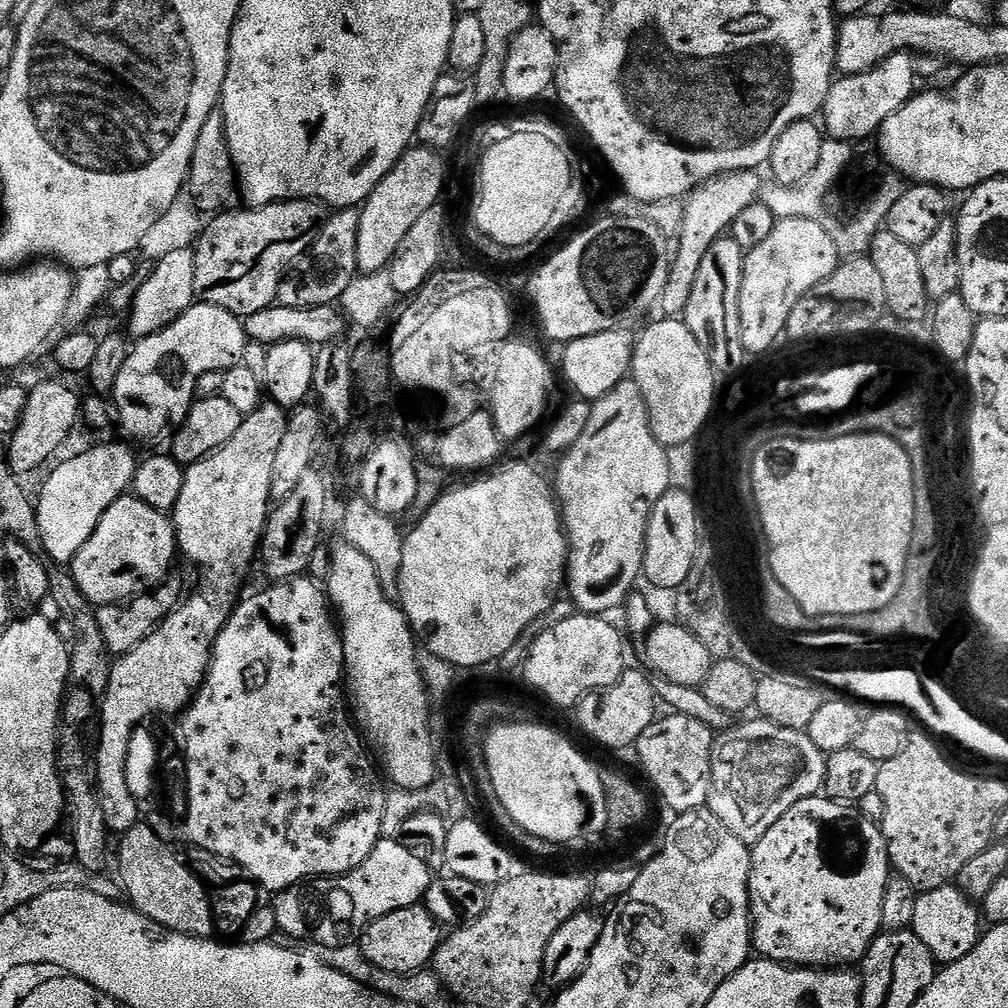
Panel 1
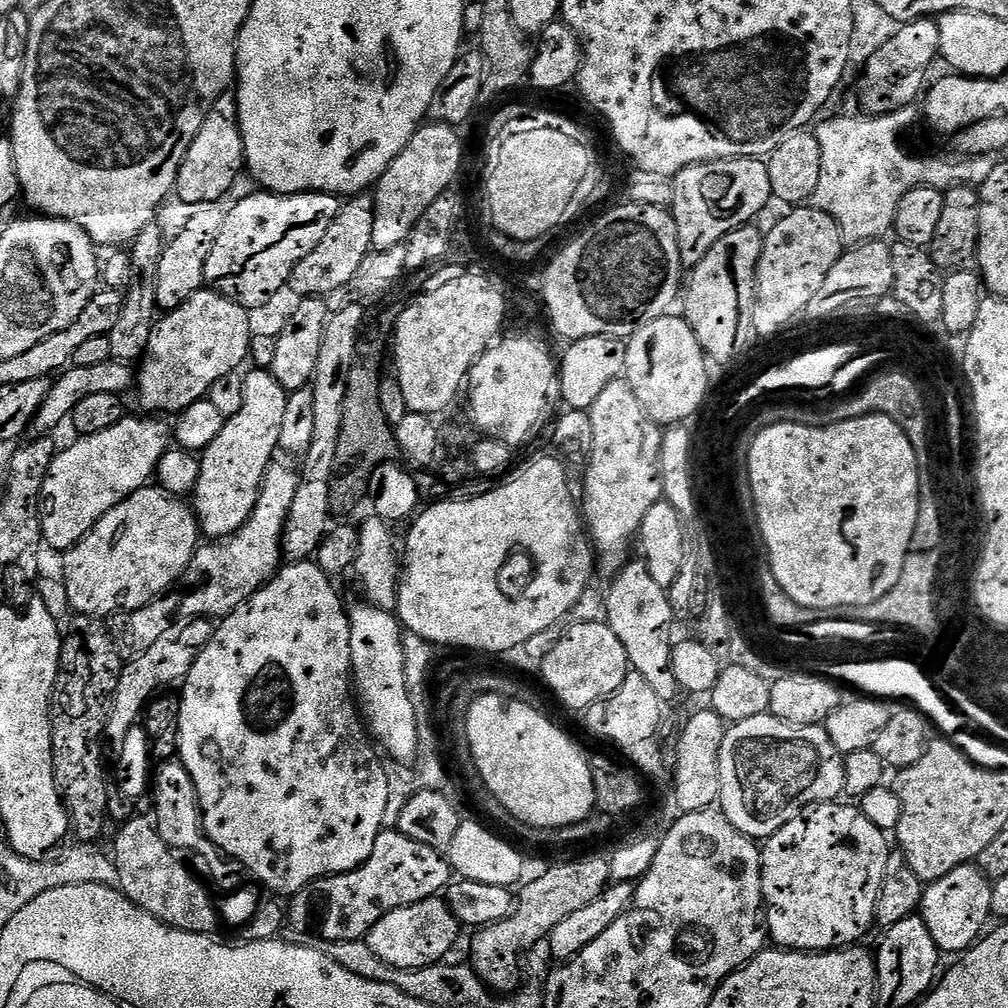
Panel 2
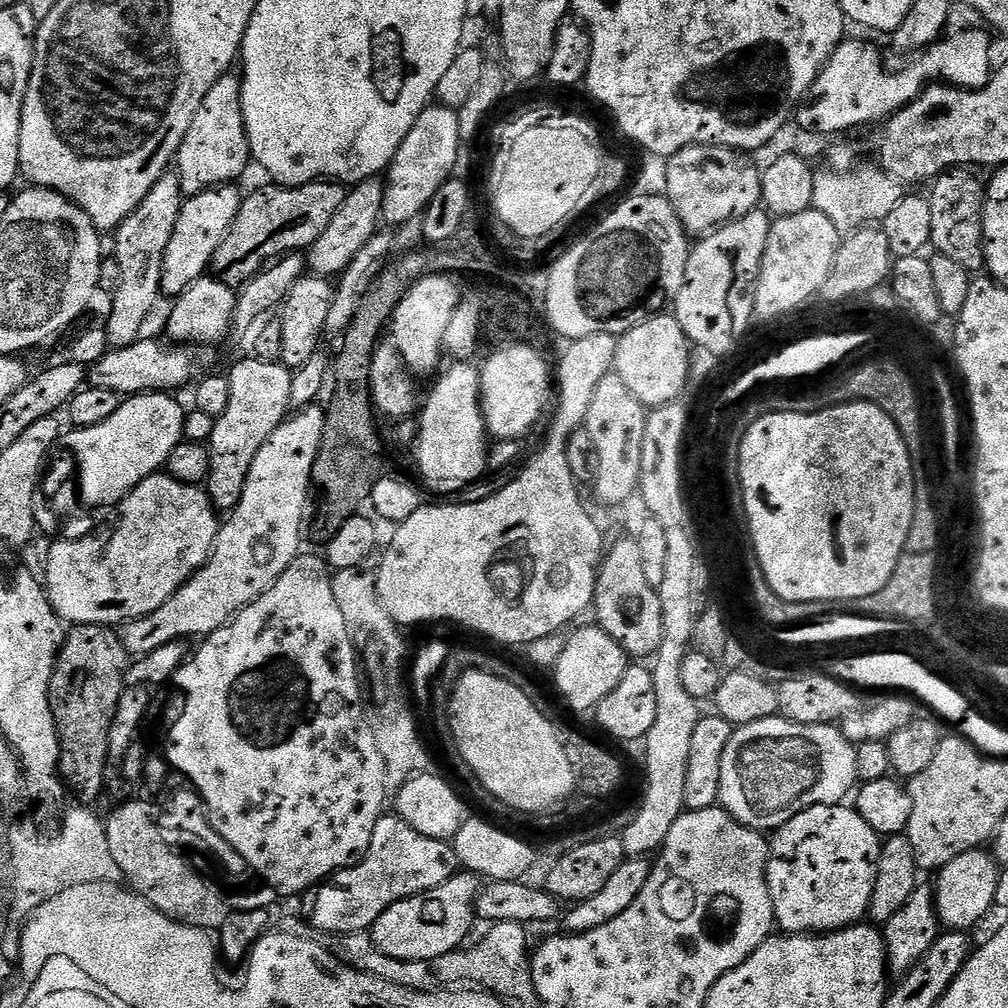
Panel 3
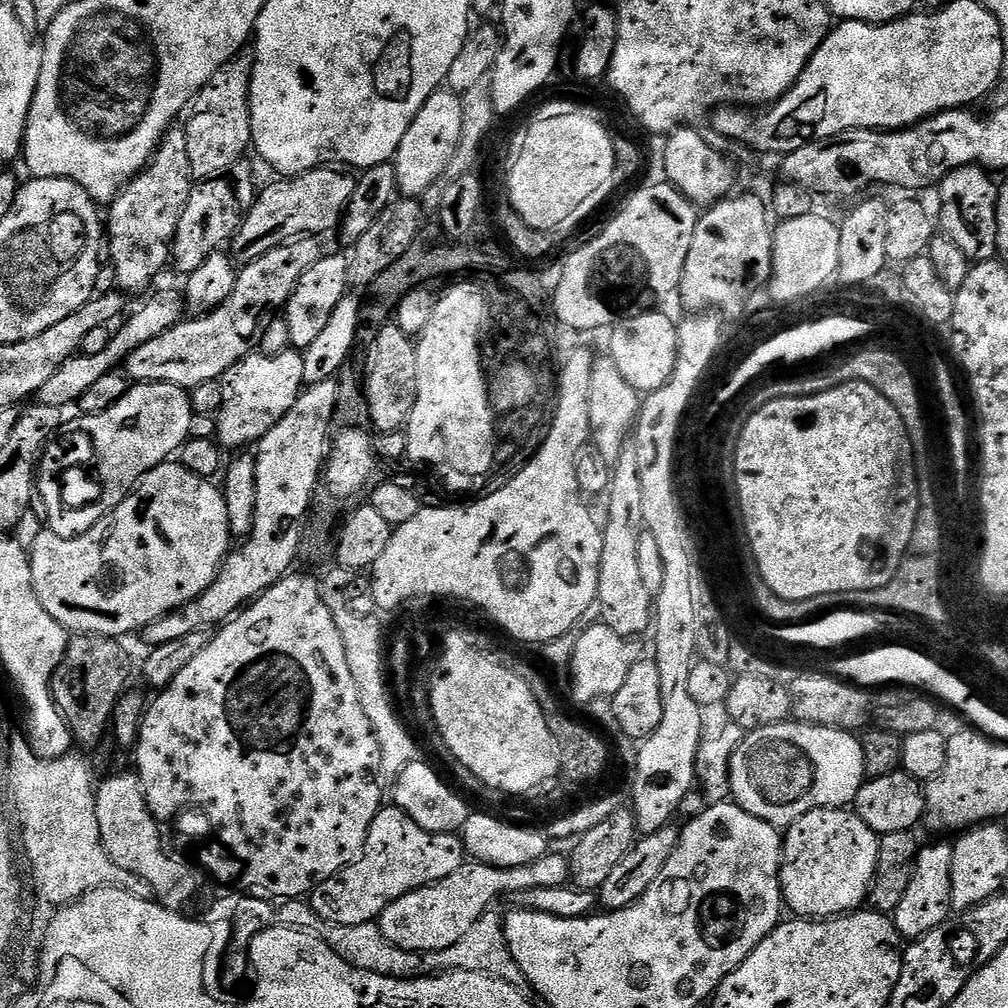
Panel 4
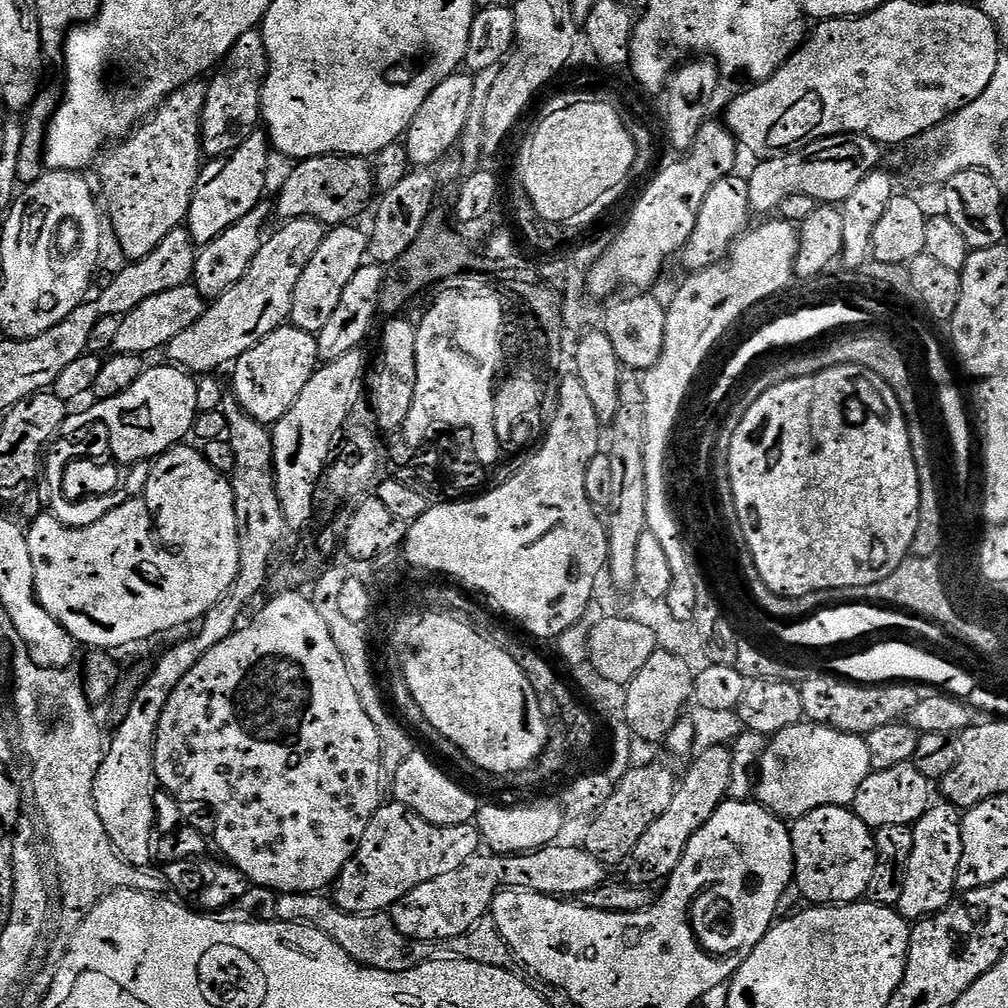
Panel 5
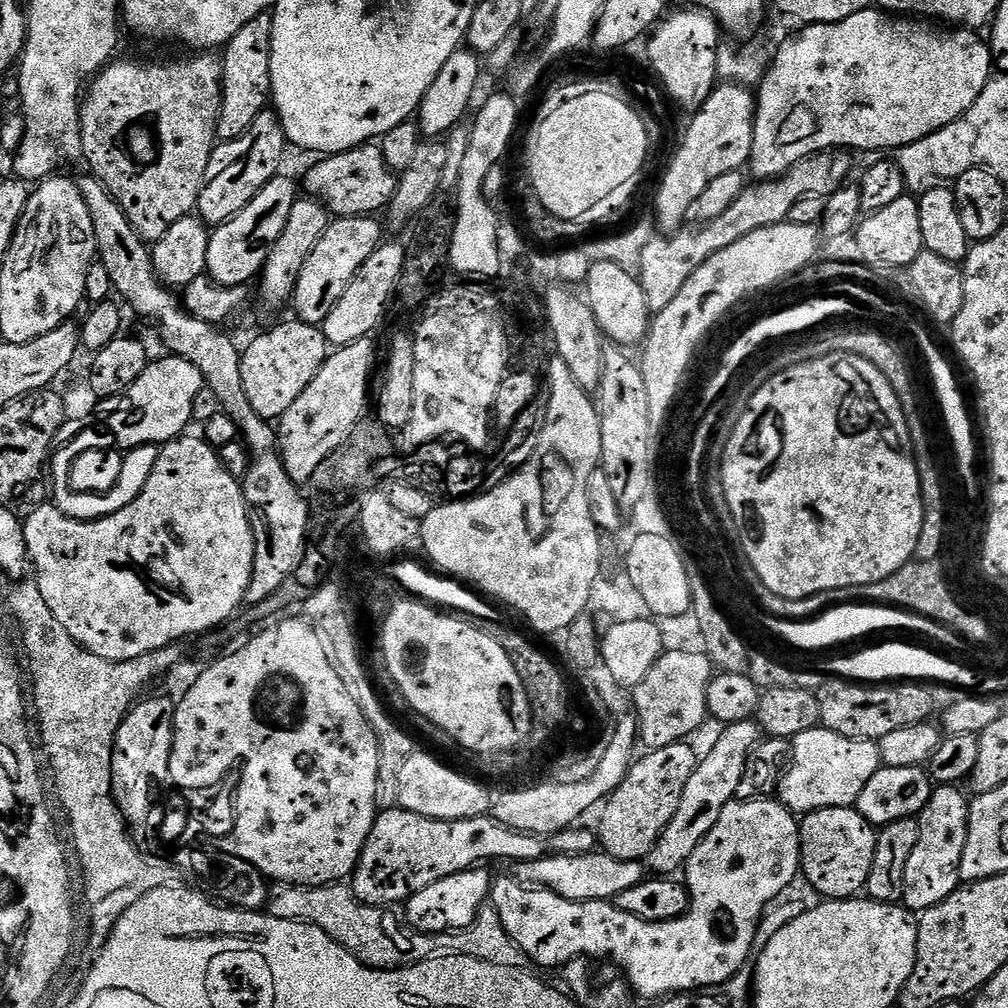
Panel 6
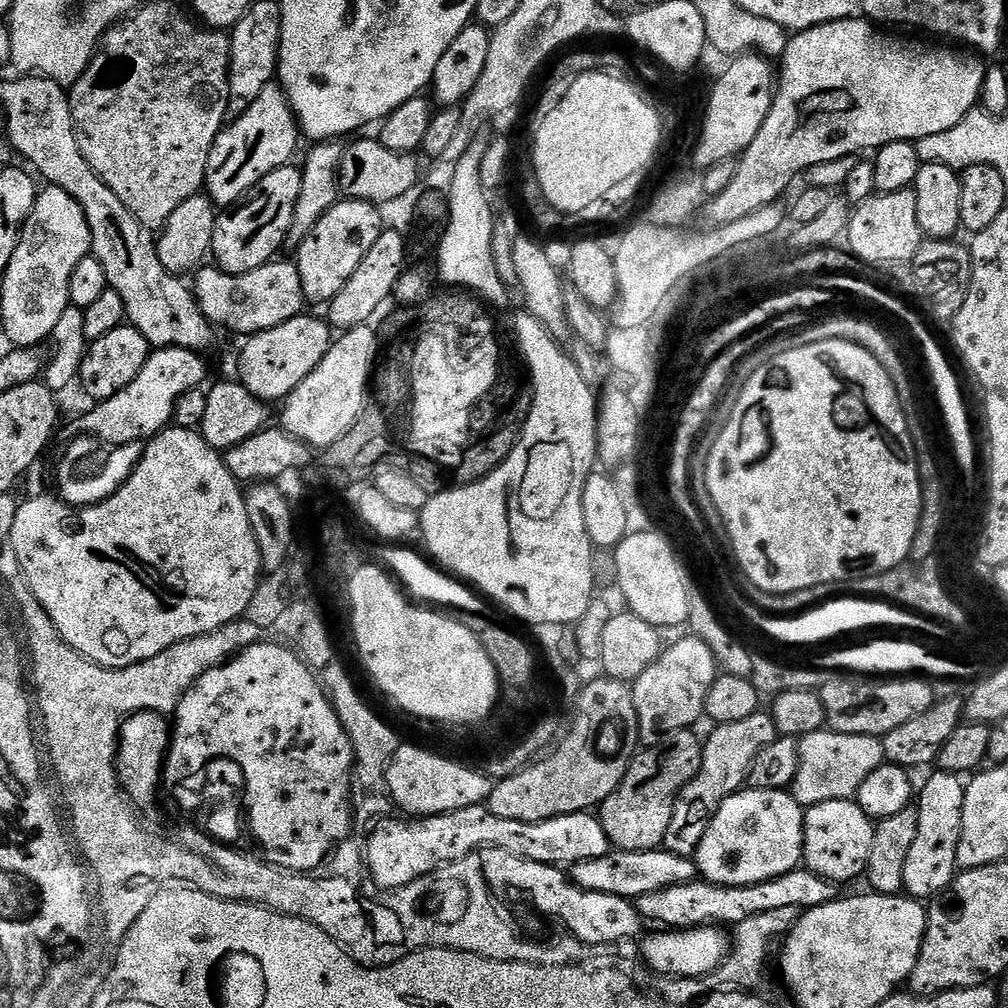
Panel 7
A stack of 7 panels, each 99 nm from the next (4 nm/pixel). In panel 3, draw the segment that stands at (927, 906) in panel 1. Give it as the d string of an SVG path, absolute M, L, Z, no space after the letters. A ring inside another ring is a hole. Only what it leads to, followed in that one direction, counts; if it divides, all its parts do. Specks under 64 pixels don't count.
M975 848L966 854L958 854L958 858L954 858L954 862L950 862L945 868L939 869L938 875L935 877L934 891L936 893L936 913L940 919L941 925L945 929L953 932L971 933L972 928L976 928L988 916L988 911L993 911L996 899L994 893L998 891L998 878L1000 877L1001 865L996 863L991 851L984 848Z

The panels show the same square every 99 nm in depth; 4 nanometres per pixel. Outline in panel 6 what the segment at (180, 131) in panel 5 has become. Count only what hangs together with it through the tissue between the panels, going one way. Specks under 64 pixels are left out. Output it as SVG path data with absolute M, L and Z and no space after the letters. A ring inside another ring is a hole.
M208 50L184 55L188 56L181 60L117 59L91 81L80 106L83 163L92 167L89 168L91 175L103 182L118 206L122 206L130 226L146 242L160 240L174 222L193 215L210 172L208 163L214 160L216 119L224 89L224 62Z

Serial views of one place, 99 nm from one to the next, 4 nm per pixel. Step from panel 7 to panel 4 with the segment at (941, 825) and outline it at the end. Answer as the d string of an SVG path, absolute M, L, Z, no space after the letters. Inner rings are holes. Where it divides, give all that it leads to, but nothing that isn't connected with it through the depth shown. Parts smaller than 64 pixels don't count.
M927 844L921 847L916 855L914 874L910 878L910 886L906 890L902 903L890 913L892 925L900 935L901 941L911 942L930 934L942 922L946 922L952 915L950 902L950 866L952 865L953 845Z

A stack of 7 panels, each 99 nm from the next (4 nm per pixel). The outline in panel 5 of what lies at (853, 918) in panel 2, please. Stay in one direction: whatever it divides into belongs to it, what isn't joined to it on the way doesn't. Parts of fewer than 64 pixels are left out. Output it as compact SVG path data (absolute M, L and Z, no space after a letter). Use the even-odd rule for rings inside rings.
M822 806L818 810L810 810L810 814L799 817L791 825L792 834L792 853L794 854L794 888L800 891L802 895L808 899L807 903L812 906L835 906L837 904L854 904L863 901L868 894L870 886L870 878L874 878L874 866L876 865L876 838L873 829L868 827L866 822L862 822L862 818L858 818L856 813L848 806Z

